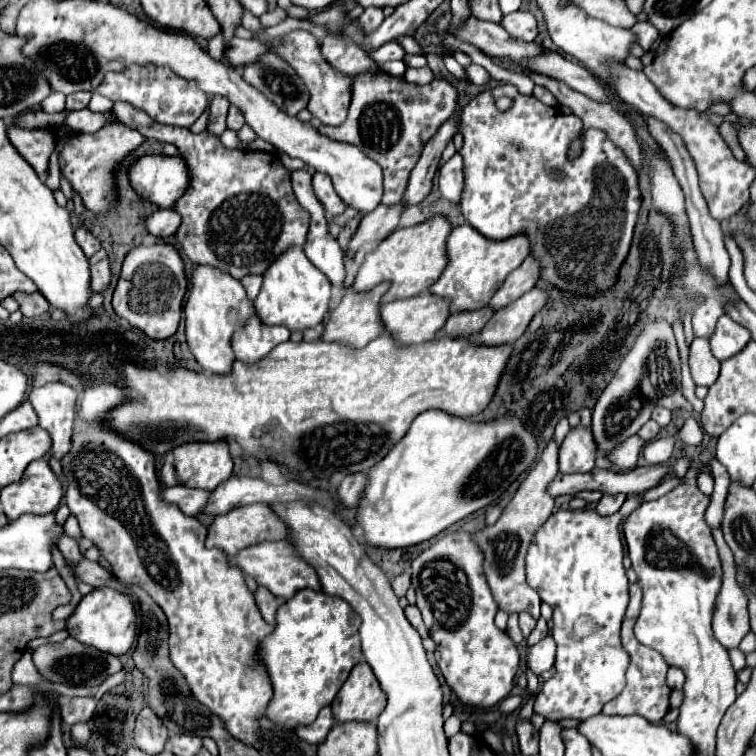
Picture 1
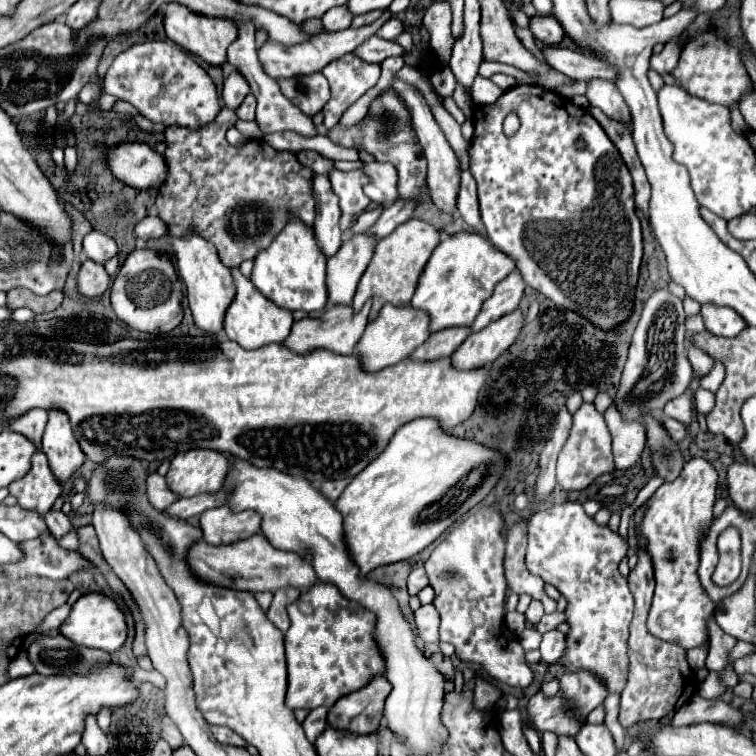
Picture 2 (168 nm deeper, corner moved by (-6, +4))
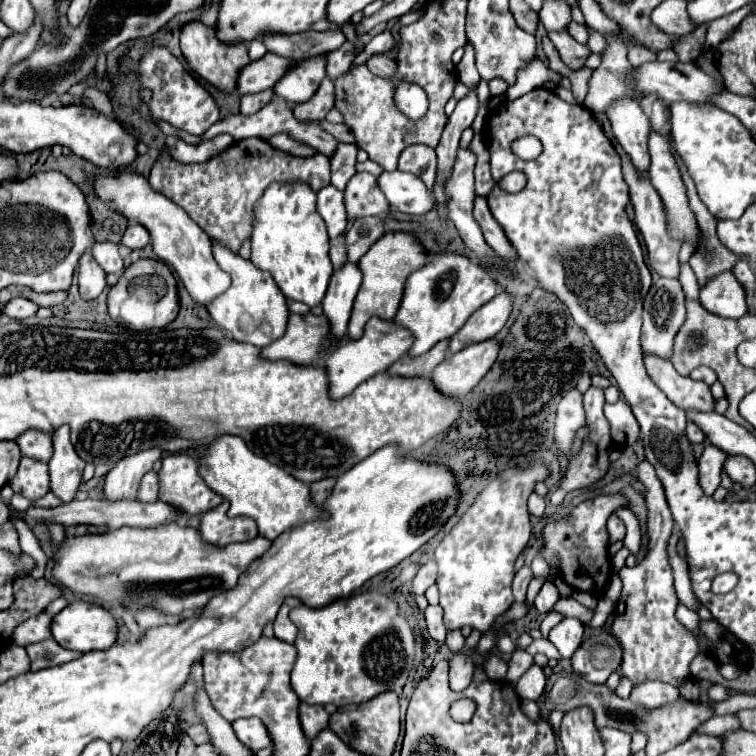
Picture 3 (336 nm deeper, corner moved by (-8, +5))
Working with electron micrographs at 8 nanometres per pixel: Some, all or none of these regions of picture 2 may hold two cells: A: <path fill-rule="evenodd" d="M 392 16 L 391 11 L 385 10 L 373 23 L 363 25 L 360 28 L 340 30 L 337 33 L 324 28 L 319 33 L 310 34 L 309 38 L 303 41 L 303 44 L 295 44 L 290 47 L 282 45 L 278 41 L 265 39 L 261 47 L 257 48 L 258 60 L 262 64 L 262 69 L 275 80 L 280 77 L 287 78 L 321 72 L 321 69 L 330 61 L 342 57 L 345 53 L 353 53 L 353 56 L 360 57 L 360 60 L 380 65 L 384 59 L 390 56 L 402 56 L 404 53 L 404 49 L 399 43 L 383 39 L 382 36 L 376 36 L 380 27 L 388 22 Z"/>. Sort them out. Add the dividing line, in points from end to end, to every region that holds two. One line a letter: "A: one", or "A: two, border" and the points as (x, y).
A: two, border (375, 36), (370, 36), (358, 45), (353, 52)

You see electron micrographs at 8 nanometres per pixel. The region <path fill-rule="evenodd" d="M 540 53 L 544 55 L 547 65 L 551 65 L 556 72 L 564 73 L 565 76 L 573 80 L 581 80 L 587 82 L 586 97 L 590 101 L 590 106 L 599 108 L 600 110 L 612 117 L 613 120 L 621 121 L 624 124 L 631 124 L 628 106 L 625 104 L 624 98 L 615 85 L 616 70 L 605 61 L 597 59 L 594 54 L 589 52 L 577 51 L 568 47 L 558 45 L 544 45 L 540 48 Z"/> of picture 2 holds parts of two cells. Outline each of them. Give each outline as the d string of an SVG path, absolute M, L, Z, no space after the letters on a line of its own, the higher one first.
M558 45L540 48L547 65L573 80L588 82L595 78L615 82L616 70L589 52L577 51Z
M604 78L591 79L587 82L585 95L590 101L590 106L599 108L613 120L631 124L628 106L618 92L615 82L604 80Z

